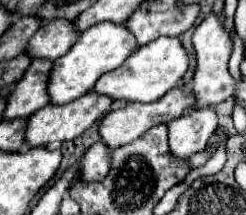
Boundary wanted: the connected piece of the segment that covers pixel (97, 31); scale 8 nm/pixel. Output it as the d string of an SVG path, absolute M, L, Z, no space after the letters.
M99 22L99 24L91 26L71 46L71 52L67 52L67 56L61 56L59 60L55 60L55 68L51 70L51 78L49 78L51 102L67 104L67 102L83 96L85 92L93 90L99 76L103 76L109 70L119 68L119 64L123 64L123 60L127 60L127 56L131 56L131 52L135 52L137 46L139 44L135 44L135 36L131 36L131 32L127 32L125 24Z

